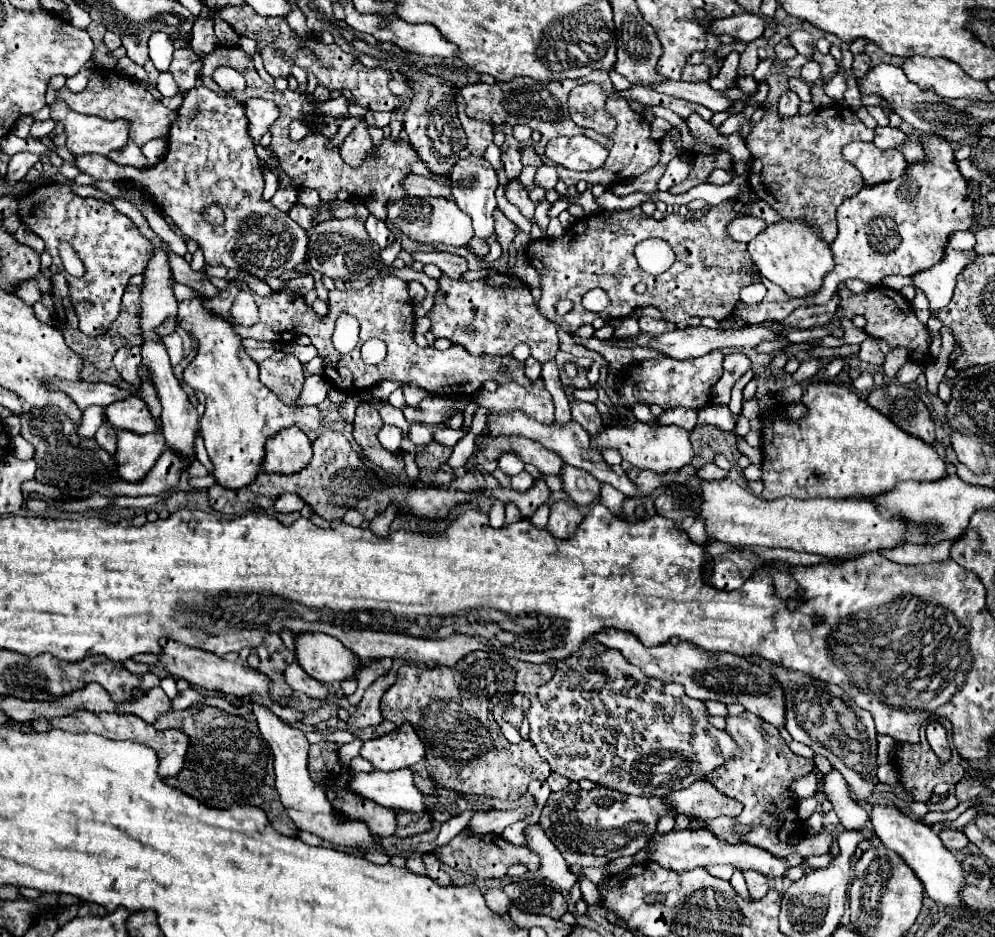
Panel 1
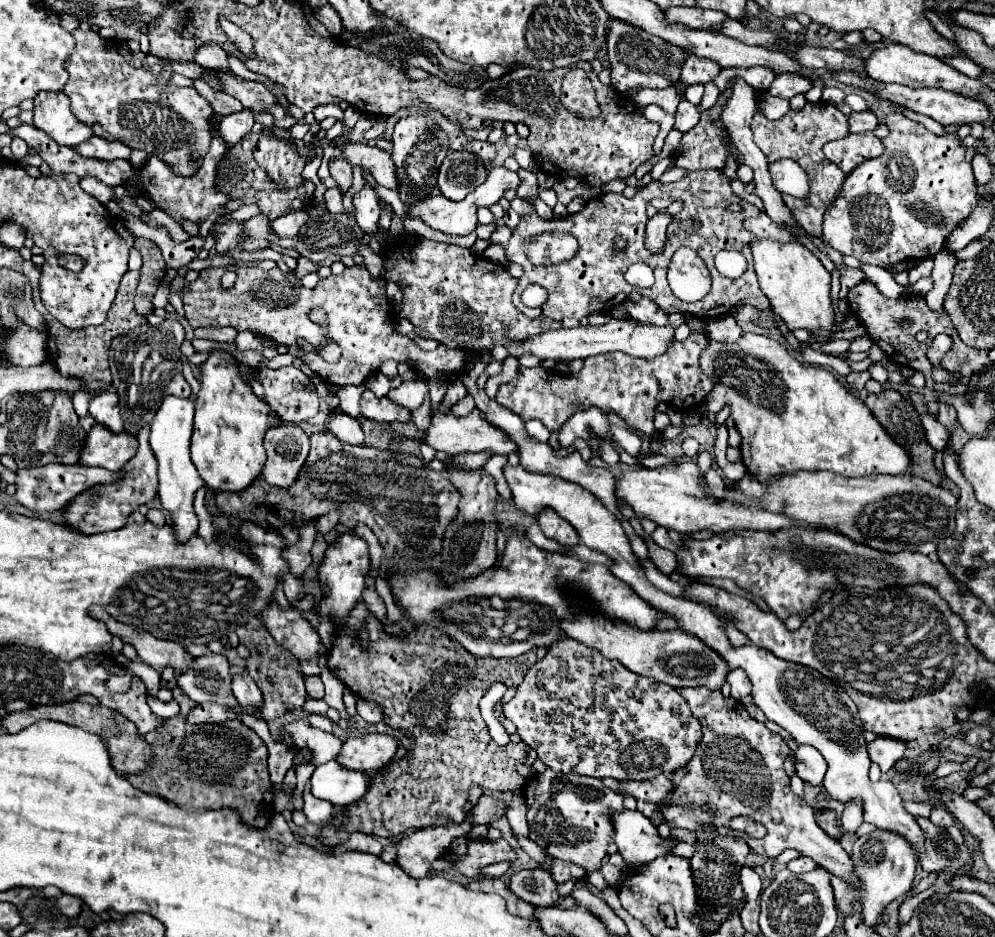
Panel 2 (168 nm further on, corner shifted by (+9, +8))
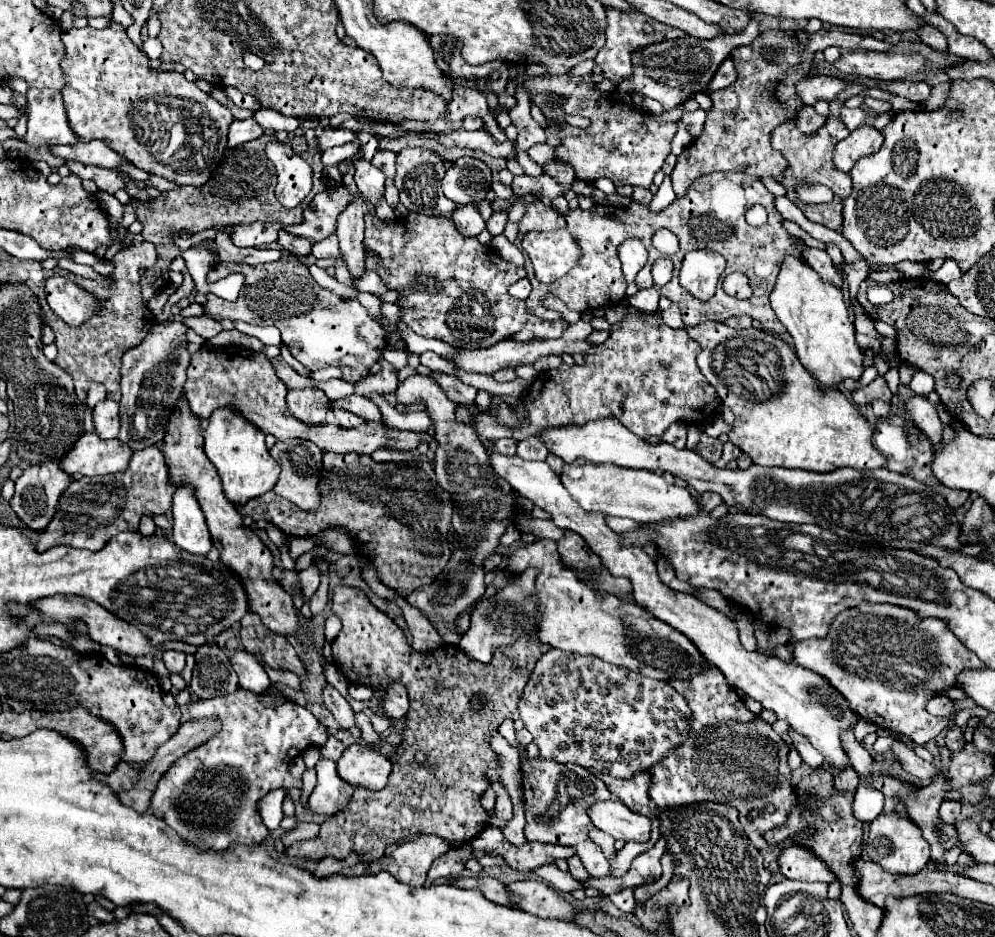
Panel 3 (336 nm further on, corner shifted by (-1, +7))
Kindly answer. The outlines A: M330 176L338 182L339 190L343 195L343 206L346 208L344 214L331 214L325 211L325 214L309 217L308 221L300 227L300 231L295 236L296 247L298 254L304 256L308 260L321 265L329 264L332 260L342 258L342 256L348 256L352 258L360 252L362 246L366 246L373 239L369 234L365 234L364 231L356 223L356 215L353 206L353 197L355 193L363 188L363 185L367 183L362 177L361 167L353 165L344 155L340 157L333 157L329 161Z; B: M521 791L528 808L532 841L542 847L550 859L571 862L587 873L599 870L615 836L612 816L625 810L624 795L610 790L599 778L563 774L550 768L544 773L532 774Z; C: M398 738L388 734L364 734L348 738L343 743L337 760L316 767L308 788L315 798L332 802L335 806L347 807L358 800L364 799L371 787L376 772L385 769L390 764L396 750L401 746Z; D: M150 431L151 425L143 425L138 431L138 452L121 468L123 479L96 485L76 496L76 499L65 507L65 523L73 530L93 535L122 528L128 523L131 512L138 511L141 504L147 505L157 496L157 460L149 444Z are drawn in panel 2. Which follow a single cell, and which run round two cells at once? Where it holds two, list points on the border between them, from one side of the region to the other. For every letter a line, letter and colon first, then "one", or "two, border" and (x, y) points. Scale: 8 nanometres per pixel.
A: two, border (353, 165), (351, 185), (342, 194)
B: one
C: two, border (336, 760), (345, 767), (360, 771), (369, 770), (373, 774)
D: one

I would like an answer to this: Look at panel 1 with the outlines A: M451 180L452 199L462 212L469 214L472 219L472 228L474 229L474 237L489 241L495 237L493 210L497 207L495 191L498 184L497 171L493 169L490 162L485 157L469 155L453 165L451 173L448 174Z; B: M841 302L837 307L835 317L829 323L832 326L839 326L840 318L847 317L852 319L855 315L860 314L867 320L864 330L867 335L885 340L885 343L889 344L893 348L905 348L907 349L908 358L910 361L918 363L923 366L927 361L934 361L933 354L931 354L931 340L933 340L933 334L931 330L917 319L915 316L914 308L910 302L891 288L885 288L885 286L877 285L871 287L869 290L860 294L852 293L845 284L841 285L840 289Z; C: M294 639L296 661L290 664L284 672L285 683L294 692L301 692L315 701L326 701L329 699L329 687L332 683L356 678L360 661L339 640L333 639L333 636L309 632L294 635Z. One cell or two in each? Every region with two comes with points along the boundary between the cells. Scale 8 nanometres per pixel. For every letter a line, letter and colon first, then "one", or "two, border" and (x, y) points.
A: one
B: one
C: two, border (296, 660), (315, 679), (329, 685)

